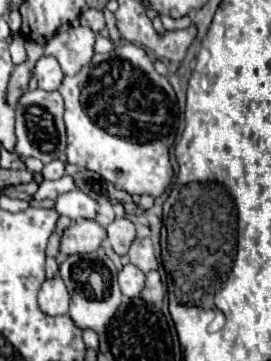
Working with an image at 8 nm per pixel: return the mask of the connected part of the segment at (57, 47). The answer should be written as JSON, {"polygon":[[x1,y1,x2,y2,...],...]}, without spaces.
{"polygon":[[77,26,65,34,55,34,45,44,45,56,53,56,63,74,75,76,83,66,87,66,95,54,93,50,95,34,87,26]]}

